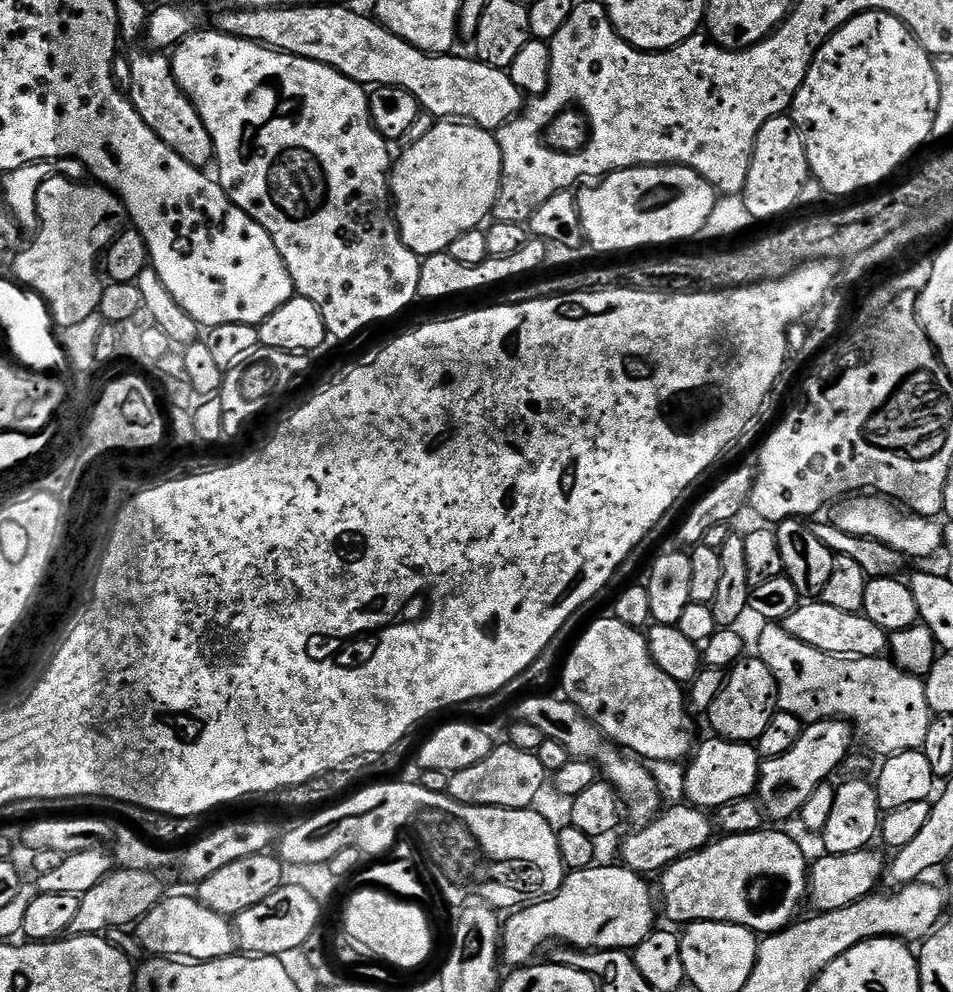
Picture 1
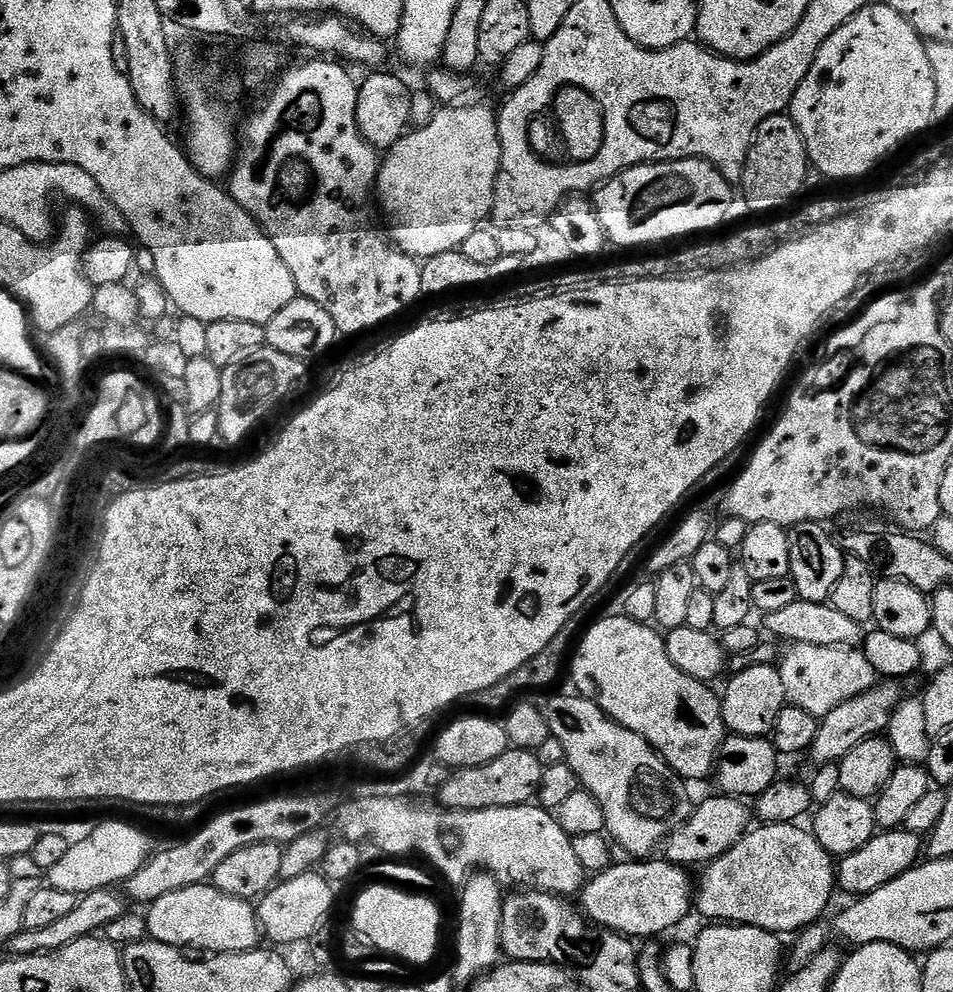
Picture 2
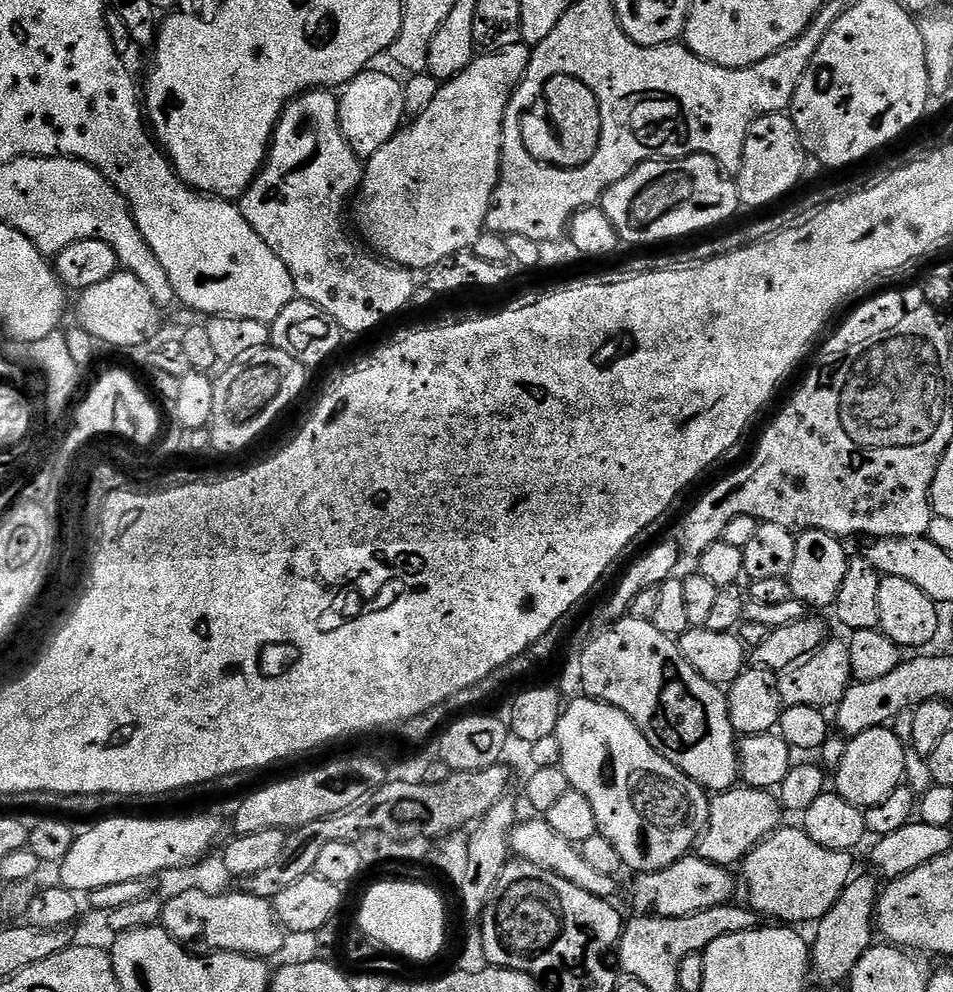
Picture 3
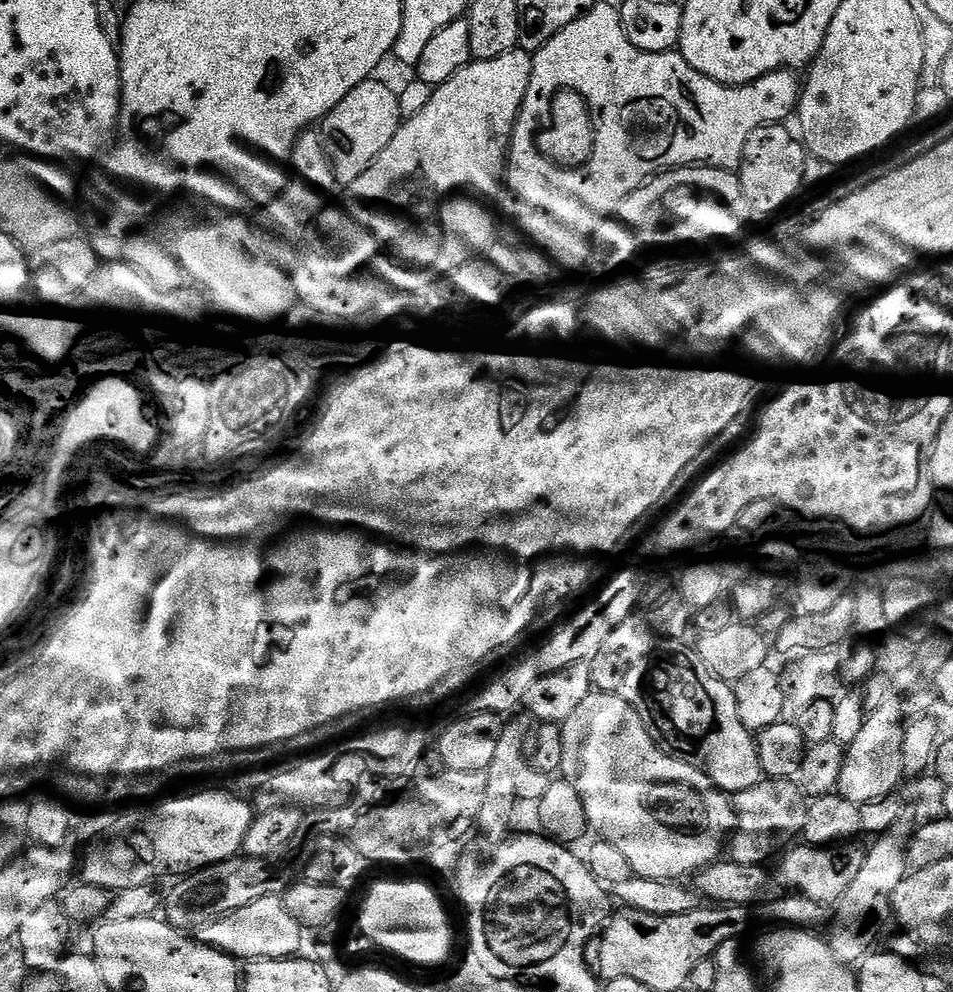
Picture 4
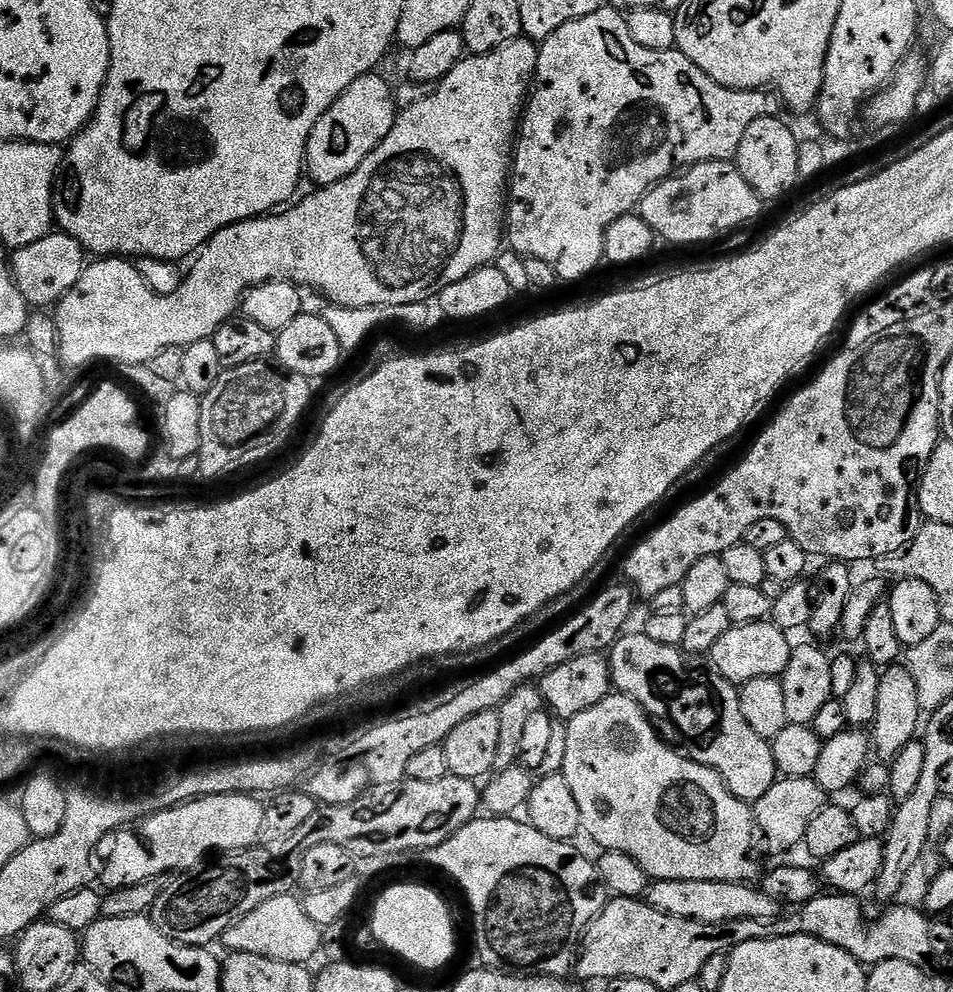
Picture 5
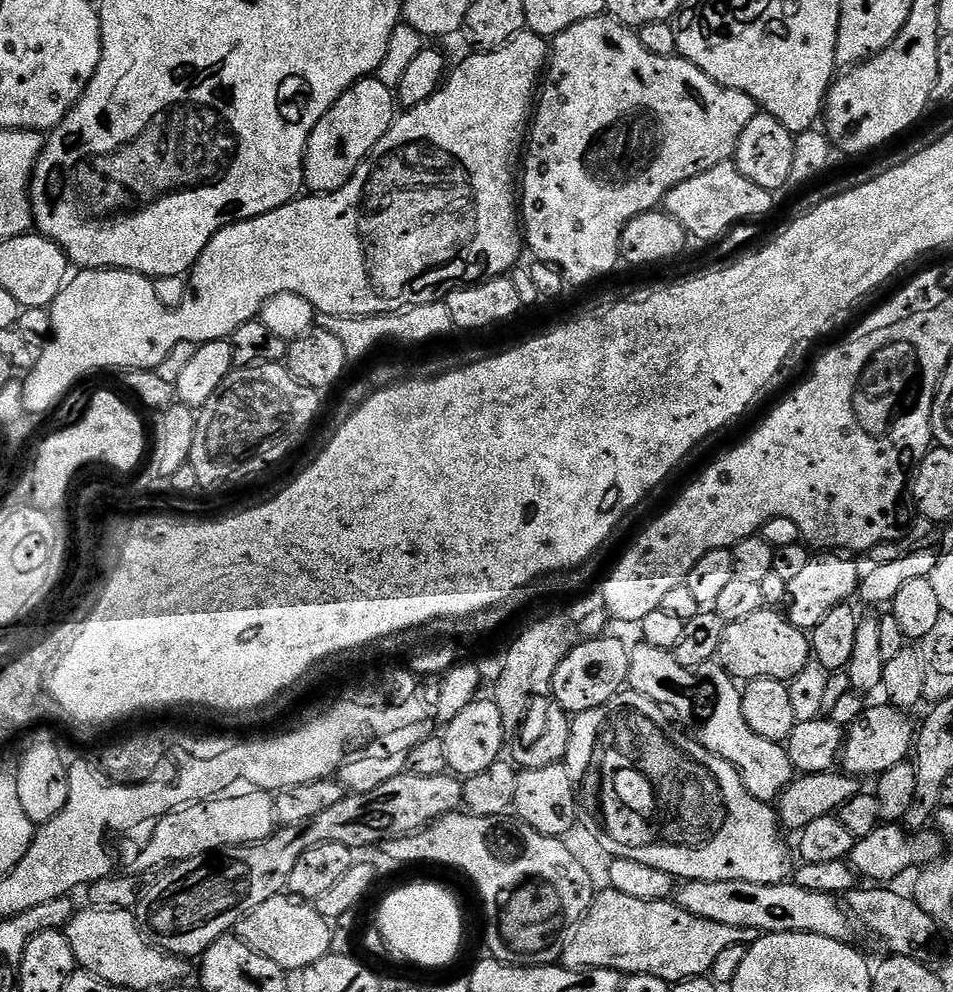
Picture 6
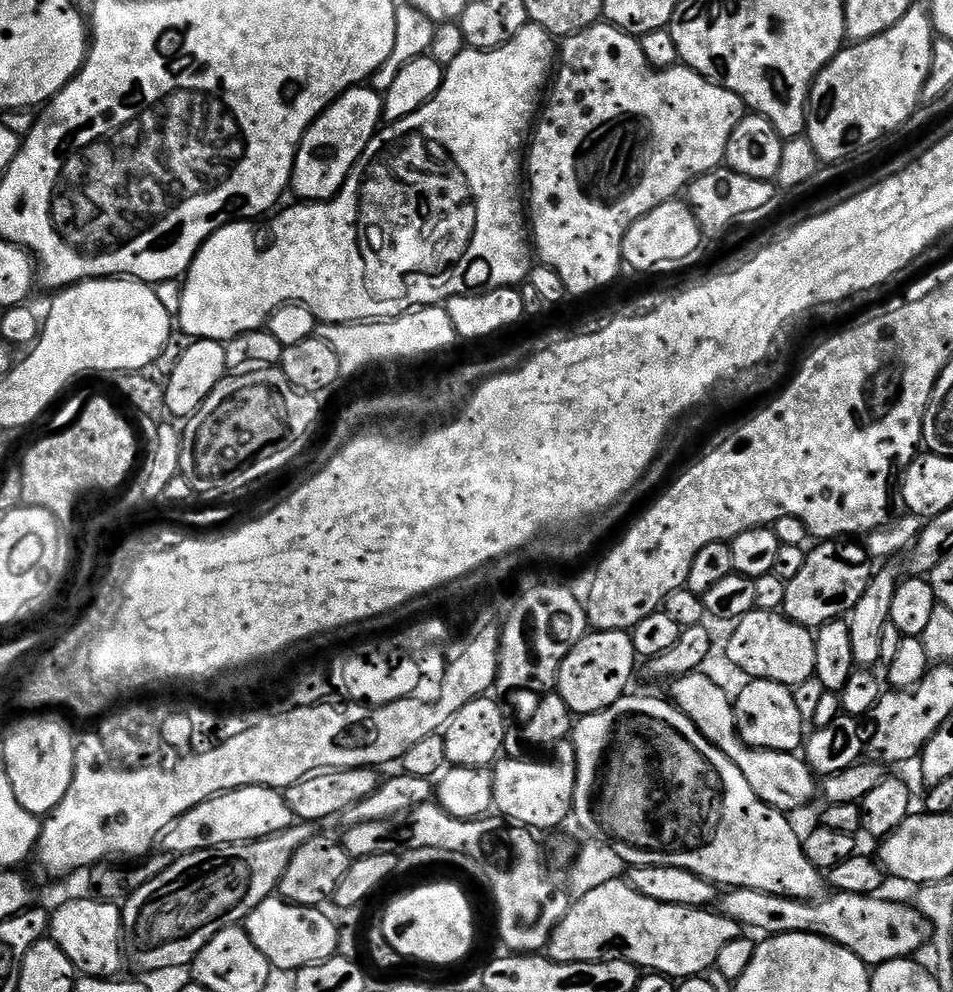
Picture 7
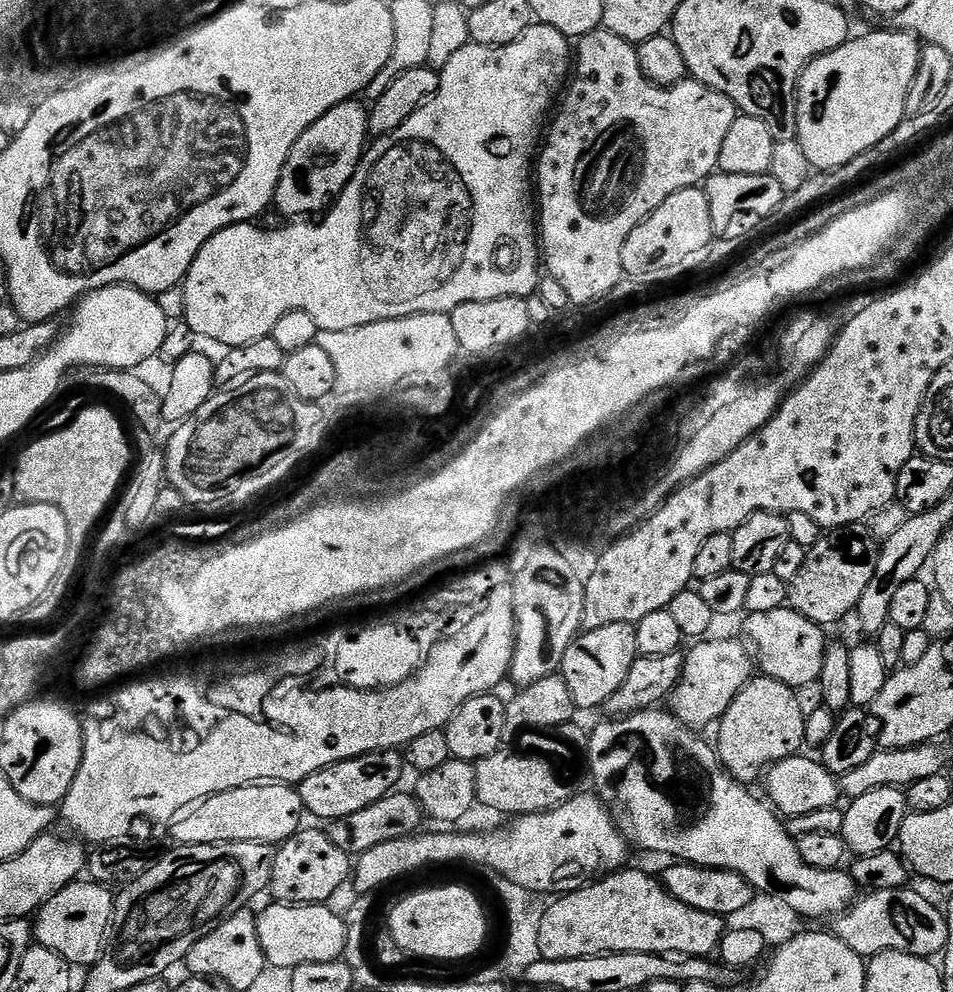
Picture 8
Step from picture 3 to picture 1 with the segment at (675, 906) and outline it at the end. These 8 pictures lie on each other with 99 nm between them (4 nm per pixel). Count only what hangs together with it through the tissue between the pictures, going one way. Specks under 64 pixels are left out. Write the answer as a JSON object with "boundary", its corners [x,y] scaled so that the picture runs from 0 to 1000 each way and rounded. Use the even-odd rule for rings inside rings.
{"boundary":[[[646,871],[622,873],[615,877],[596,879],[586,898],[570,907],[563,907],[538,918],[534,927],[527,931],[527,968],[533,974],[553,974],[563,967],[562,959],[574,954],[578,948],[589,948],[600,958],[624,958],[645,960],[665,958],[689,934],[690,907],[686,895],[679,891],[673,880]]]}

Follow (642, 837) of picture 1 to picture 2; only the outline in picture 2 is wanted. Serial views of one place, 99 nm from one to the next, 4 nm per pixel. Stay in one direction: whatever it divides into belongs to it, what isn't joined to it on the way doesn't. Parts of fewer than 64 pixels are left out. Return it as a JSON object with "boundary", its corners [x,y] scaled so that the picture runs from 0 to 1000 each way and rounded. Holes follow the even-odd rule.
{"boundary":[[[750,800],[744,806],[739,806],[726,819],[726,824],[718,832],[706,834],[701,841],[701,846],[696,848],[695,863],[705,871],[715,873],[742,873],[751,867],[762,857],[766,857],[782,839],[786,838],[785,823],[787,827],[787,815],[780,805],[771,802]]]}

